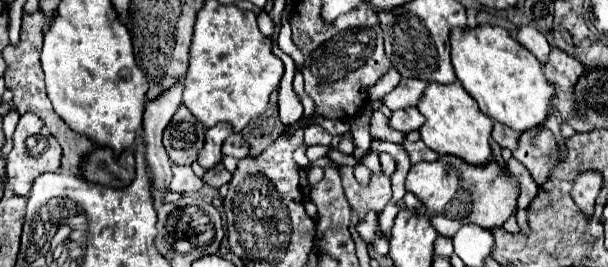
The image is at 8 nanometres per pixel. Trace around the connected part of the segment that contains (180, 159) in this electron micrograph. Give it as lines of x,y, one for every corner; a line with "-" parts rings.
181,104
163,132
163,144
171,162
191,166
197,160
203,142
205,142
205,126
189,112
185,104

